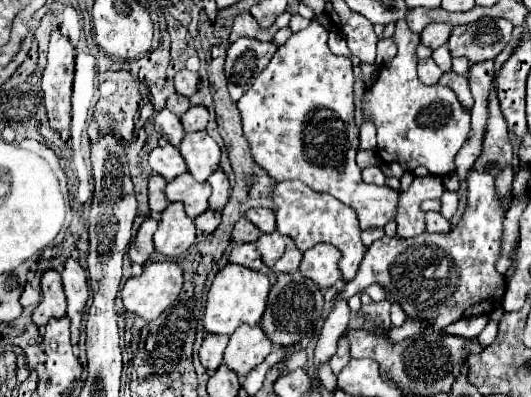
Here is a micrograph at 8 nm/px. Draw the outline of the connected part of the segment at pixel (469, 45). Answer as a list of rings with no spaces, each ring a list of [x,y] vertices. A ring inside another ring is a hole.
[[[493,19],[489,23],[475,23],[475,33],[469,25],[459,25],[449,37],[453,57],[465,57],[471,63],[495,59],[511,39],[513,25],[507,19]]]

